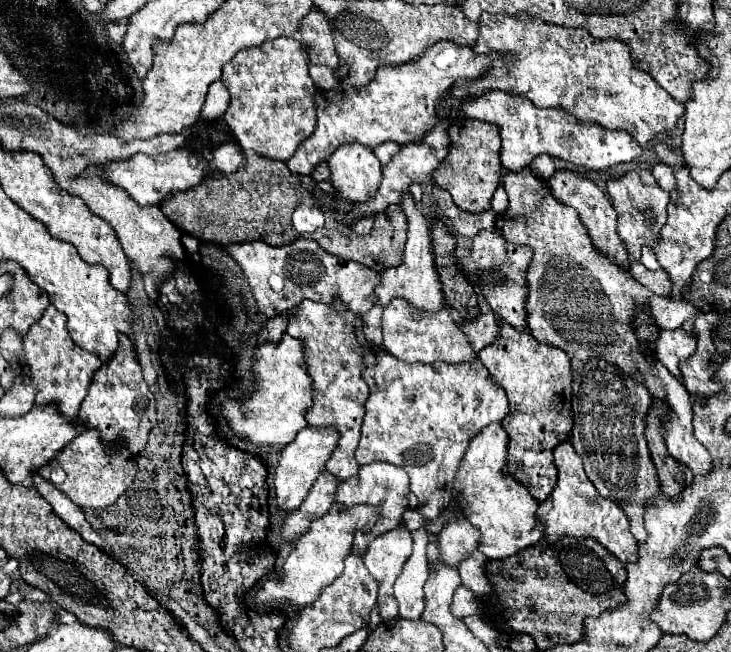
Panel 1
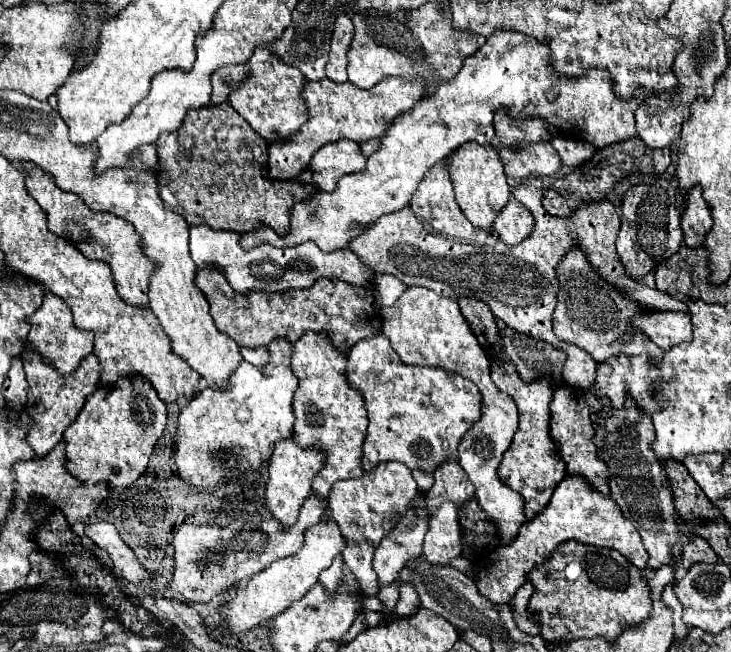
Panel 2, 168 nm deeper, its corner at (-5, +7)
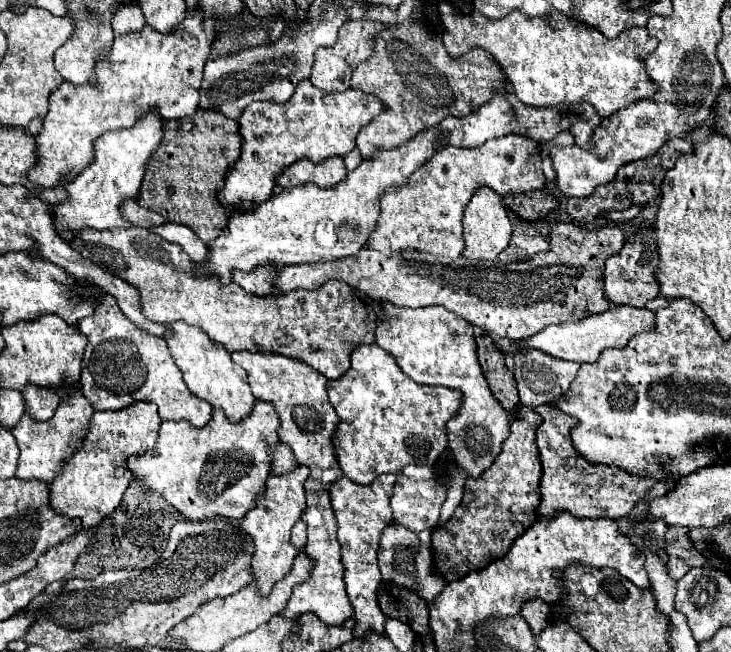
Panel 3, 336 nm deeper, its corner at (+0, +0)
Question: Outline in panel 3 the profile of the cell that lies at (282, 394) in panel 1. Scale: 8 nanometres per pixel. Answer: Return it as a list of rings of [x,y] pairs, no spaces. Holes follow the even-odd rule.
[[[256,400],[250,414],[240,422],[228,420],[222,408],[214,408],[210,422],[202,428],[192,426],[188,420],[166,420],[162,422],[154,452],[132,458],[128,462],[128,468],[144,482],[146,488],[160,492],[188,520],[208,520],[214,516],[244,518],[246,512],[254,508],[254,500],[268,478],[272,448],[278,446],[278,428],[280,420],[274,406],[262,400]]]

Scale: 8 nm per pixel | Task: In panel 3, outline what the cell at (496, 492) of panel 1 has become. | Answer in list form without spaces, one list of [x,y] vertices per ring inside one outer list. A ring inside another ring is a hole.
[[[376,302],[374,312],[378,316],[376,344],[396,358],[396,364],[406,376],[418,384],[450,386],[464,394],[464,404],[456,418],[448,424],[448,446],[454,460],[468,472],[470,478],[480,478],[484,470],[494,464],[494,458],[502,450],[502,442],[510,432],[510,416],[494,400],[476,356],[474,326],[458,318],[454,312],[442,306],[404,308],[388,302]]]

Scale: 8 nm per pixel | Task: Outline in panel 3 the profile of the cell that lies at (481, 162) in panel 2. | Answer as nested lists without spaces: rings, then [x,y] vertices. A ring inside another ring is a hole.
[[[480,186],[470,202],[464,208],[464,218],[462,218],[462,226],[464,226],[464,240],[466,240],[466,248],[464,248],[464,256],[466,258],[496,258],[510,242],[510,234],[512,234],[512,226],[510,226],[510,218],[506,212],[506,206],[502,204],[502,196],[498,192],[492,192],[488,186]]]

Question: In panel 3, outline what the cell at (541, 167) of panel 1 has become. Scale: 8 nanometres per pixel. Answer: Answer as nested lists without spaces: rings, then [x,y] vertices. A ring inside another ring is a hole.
[[[508,134],[488,140],[472,150],[456,146],[440,148],[408,178],[406,186],[392,188],[382,194],[382,212],[368,244],[386,256],[406,248],[418,248],[450,258],[460,256],[464,250],[462,210],[478,186],[488,186],[500,195],[542,190],[546,186],[546,178],[542,172],[538,142],[526,136]]]

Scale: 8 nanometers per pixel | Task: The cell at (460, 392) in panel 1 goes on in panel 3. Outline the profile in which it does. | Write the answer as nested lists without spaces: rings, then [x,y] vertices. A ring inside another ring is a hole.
[[[378,344],[358,346],[352,352],[352,366],[338,380],[328,382],[330,402],[340,416],[336,430],[336,454],[344,474],[356,484],[370,484],[376,476],[392,472],[400,474],[404,466],[434,466],[438,456],[448,448],[448,420],[454,418],[464,402],[460,390],[444,386],[424,386],[410,380],[396,360]]]

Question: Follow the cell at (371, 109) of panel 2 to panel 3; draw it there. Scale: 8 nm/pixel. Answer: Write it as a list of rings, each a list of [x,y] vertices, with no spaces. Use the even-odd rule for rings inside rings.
[[[302,80],[286,104],[250,104],[238,120],[240,134],[244,136],[242,156],[228,172],[226,184],[218,198],[226,206],[256,210],[258,204],[266,202],[272,196],[276,178],[286,166],[294,164],[300,158],[320,162],[328,156],[348,154],[356,146],[360,128],[380,112],[386,112],[386,104],[376,96],[358,90],[328,94],[312,86],[310,80]]]

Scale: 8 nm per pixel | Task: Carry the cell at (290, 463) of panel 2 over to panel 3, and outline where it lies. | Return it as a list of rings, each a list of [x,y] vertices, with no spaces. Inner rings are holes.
[[[296,466],[288,474],[270,474],[262,490],[262,496],[258,496],[256,500],[256,508],[250,510],[242,520],[242,528],[254,540],[256,550],[254,550],[252,566],[254,566],[256,584],[262,590],[262,594],[268,594],[272,586],[290,572],[292,562],[298,556],[298,550],[290,544],[290,532],[306,508],[306,500],[304,500],[306,478],[308,478],[306,466]]]

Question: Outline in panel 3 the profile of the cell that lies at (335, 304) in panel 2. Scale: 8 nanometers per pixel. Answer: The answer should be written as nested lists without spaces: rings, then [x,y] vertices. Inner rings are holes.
[[[82,228],[76,230],[76,238],[72,238],[70,248],[76,250],[82,258],[92,260],[102,270],[126,280],[132,284],[140,294],[140,308],[148,320],[158,324],[170,324],[176,320],[184,320],[188,324],[200,326],[206,334],[226,346],[228,352],[236,350],[250,350],[250,352],[276,352],[284,356],[292,356],[304,360],[318,372],[322,372],[328,380],[336,380],[350,368],[350,354],[356,346],[374,344],[374,330],[376,330],[376,314],[372,314],[372,300],[362,296],[356,288],[342,280],[330,280],[316,290],[294,290],[284,294],[270,294],[258,298],[254,294],[244,292],[236,282],[222,284],[218,276],[198,278],[194,272],[194,264],[190,256],[178,248],[178,244],[166,242],[152,230],[142,228],[122,228],[122,230],[94,230]]]

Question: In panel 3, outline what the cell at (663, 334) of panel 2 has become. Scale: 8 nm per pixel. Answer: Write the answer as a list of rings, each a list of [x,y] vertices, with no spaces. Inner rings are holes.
[[[614,306],[614,308],[610,308],[610,312],[592,314],[578,322],[566,322],[566,324],[544,328],[542,332],[538,332],[538,336],[532,336],[526,342],[512,342],[508,352],[512,354],[516,350],[516,346],[538,348],[542,352],[550,352],[556,358],[582,364],[582,362],[598,360],[600,352],[606,348],[624,348],[630,342],[630,338],[644,334],[644,332],[654,332],[654,330],[656,330],[656,314],[652,310],[634,308],[634,306]]]

